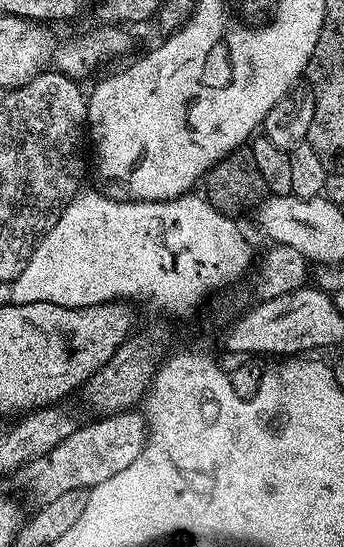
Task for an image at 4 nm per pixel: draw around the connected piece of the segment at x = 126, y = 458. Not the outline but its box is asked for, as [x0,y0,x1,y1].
[19,410,147,504]

